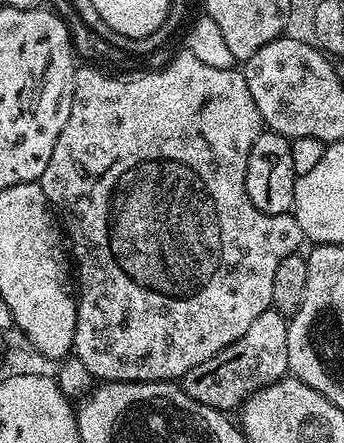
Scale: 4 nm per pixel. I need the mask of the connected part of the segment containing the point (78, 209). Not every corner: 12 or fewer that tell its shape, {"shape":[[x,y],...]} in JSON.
{"shape":[[238,68],[75,69],[72,354],[180,380],[273,307]]}

